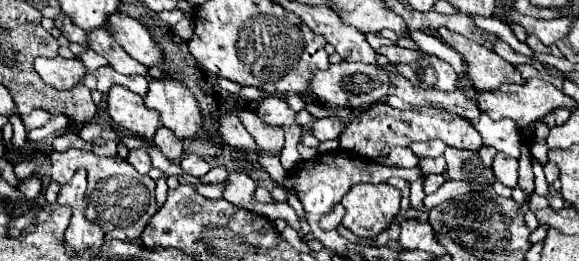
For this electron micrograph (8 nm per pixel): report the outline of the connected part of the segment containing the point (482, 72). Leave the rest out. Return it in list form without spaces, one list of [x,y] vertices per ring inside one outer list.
[[[443,27],[437,29],[443,43],[453,47],[467,65],[467,77],[471,79],[473,87],[477,91],[493,91],[495,87],[503,83],[525,83],[519,71],[505,59],[501,59],[491,49],[479,45],[473,39],[467,39],[465,35],[447,31]]]

